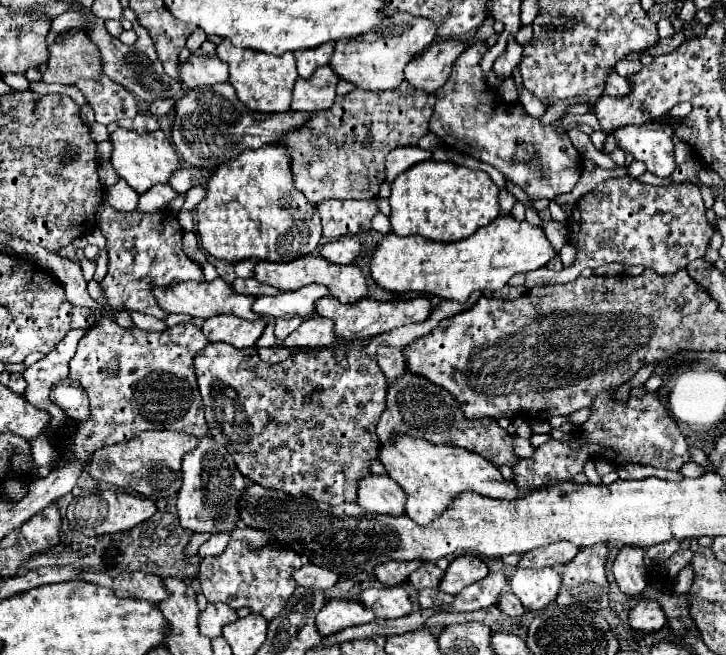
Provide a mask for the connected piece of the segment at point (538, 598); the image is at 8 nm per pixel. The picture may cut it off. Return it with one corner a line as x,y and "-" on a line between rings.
517,568
511,578
511,592
521,600
529,612
549,606
561,590
561,574
555,568
521,570

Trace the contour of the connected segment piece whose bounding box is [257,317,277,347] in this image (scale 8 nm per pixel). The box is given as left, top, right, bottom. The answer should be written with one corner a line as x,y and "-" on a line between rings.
267,318
267,326
265,332
263,332
263,338
257,342
258,347
271,347
276,345
277,339
273,336
273,324
275,324
275,318

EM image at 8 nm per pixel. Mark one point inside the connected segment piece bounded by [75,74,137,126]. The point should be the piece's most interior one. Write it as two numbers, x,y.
111,103

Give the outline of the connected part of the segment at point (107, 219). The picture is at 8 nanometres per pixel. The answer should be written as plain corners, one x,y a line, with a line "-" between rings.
105,202
97,210
97,224
103,236
107,238
109,270
101,280
105,300
99,300
101,310
93,310
93,316
103,314
115,318
115,312
141,312
165,322
169,314
159,308
153,290
171,288
175,284
189,280
205,282
201,266
191,262
181,248
183,228
179,226
175,212
171,210
161,210
155,214
117,212

